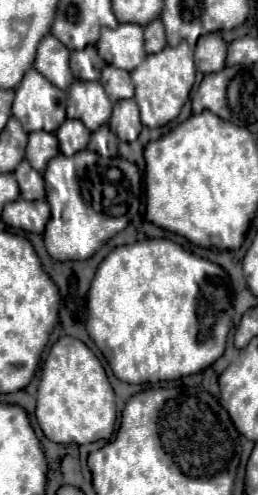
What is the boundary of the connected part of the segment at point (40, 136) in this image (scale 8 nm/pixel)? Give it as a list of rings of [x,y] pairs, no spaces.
[[[34,131],[28,137],[28,147],[26,147],[26,159],[30,161],[30,165],[44,173],[48,161],[52,157],[56,157],[60,153],[58,149],[58,141],[54,133],[46,133],[46,131]]]

